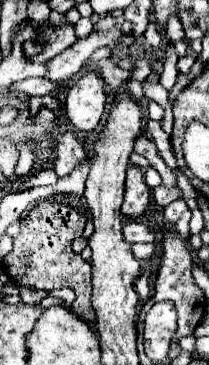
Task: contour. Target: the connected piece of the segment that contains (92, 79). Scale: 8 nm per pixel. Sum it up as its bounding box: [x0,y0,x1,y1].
[65,71,105,131]

